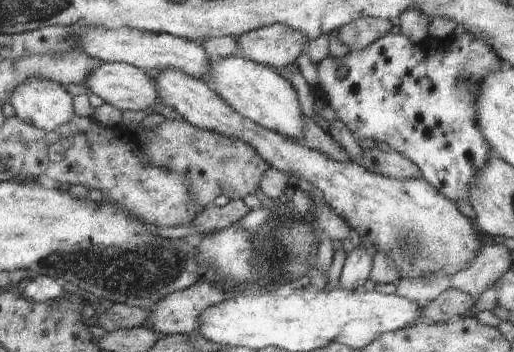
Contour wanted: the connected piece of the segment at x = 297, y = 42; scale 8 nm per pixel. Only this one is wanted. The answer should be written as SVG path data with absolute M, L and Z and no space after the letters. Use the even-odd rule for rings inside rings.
M283 23L267 25L235 38L241 56L277 72L293 65L309 44L304 32Z

